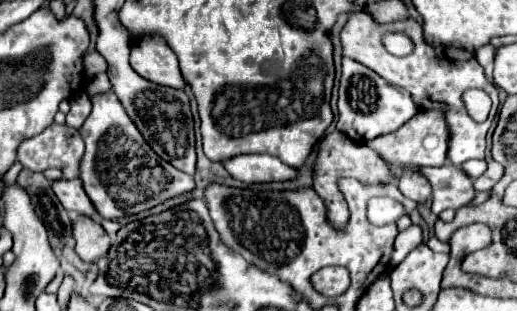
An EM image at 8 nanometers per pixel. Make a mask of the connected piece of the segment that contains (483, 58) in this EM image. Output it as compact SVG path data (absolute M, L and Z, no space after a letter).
M485 45L481 49L475 51L477 61L481 63L481 67L485 69L485 75L489 81L493 81L493 57L495 57L495 47L493 45Z

